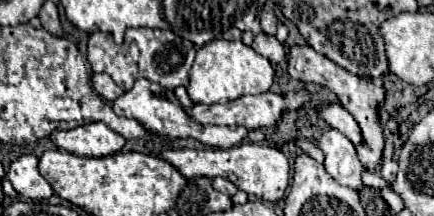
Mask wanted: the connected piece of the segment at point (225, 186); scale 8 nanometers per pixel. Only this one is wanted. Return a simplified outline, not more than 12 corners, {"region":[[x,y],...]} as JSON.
{"region":[[215,178],[213,188],[235,196],[237,186],[225,178]]}

